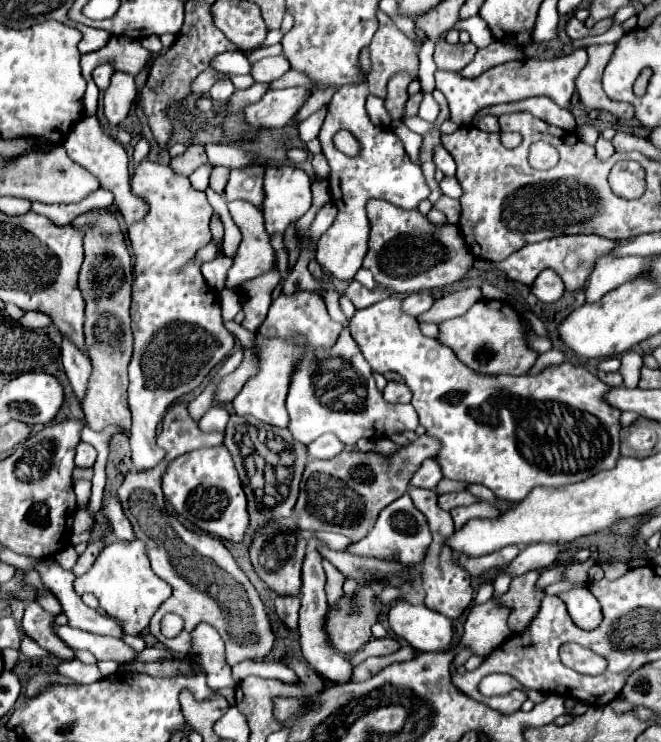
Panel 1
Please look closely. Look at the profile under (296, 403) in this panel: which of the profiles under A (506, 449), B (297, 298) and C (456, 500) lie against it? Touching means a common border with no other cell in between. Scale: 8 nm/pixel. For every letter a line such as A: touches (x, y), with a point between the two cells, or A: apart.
A: touches (359, 350)
B: touches (295, 370)
C: apart

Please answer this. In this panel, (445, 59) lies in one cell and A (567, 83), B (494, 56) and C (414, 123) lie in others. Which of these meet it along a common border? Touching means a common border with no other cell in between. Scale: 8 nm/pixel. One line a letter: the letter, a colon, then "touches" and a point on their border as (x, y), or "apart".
A: touches (447, 71)
B: touches (469, 62)
C: apart

